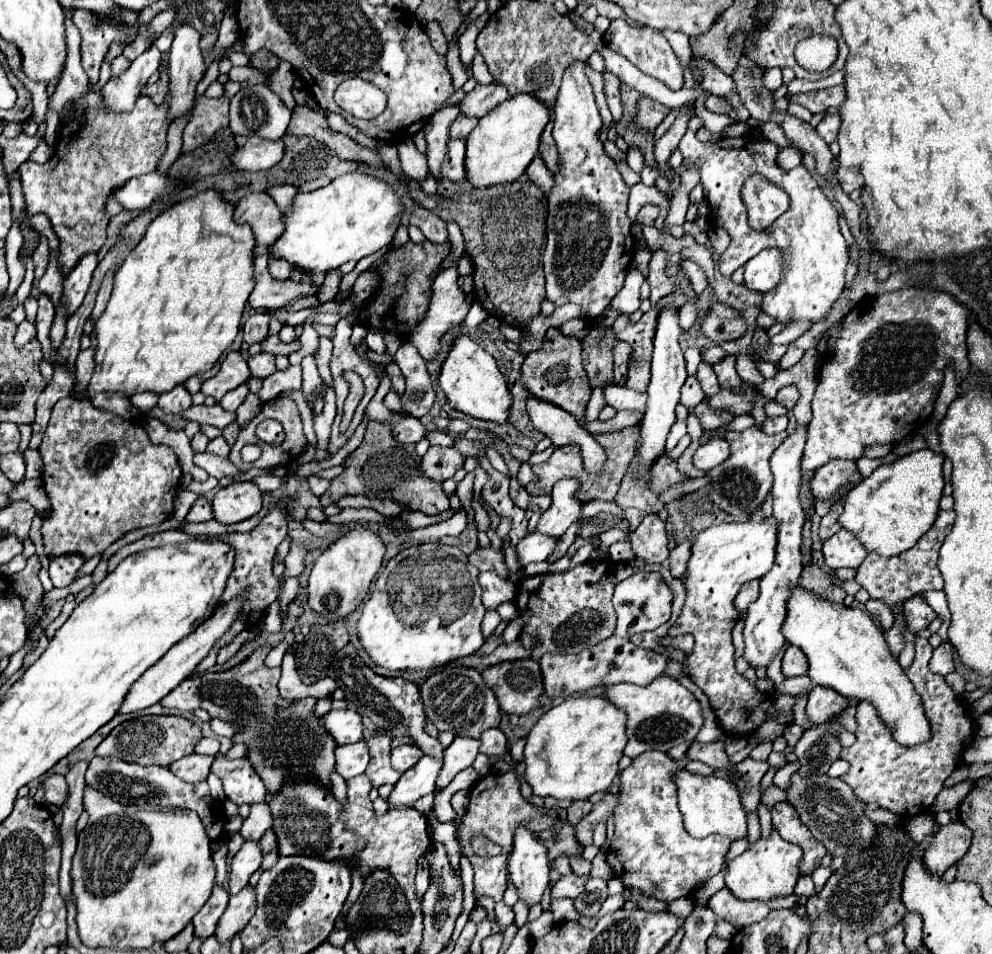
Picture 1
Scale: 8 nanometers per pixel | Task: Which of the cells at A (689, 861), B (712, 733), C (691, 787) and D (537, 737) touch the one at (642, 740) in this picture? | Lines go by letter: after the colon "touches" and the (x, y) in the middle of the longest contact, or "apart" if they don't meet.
A: touches (650, 750)
B: touches (698, 701)
C: apart
D: touches (625, 719)

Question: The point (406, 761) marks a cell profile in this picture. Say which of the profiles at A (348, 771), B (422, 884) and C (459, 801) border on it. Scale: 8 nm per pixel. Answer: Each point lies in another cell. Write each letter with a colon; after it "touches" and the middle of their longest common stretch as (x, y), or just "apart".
A: apart
B: apart
C: apart

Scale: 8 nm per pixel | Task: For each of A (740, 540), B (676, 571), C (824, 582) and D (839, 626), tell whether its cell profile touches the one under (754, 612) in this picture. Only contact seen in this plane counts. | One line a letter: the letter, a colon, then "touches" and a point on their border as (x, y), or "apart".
A: touches (774, 547)
B: apart
C: touches (799, 575)
D: touches (785, 612)

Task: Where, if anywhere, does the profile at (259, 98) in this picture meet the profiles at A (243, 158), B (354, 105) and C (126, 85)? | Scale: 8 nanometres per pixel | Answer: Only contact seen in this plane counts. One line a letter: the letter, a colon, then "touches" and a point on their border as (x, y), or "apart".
A: touches (264, 138)
B: apart
C: apart

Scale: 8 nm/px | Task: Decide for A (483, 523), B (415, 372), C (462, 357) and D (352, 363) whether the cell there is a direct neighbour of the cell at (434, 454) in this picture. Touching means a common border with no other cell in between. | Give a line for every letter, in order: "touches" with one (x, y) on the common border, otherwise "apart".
A: apart
B: apart
C: apart
D: apart

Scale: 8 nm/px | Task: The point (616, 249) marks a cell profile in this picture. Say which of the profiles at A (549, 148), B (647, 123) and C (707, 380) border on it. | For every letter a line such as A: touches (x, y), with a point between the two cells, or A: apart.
A: touches (555, 145)
B: apart
C: apart

